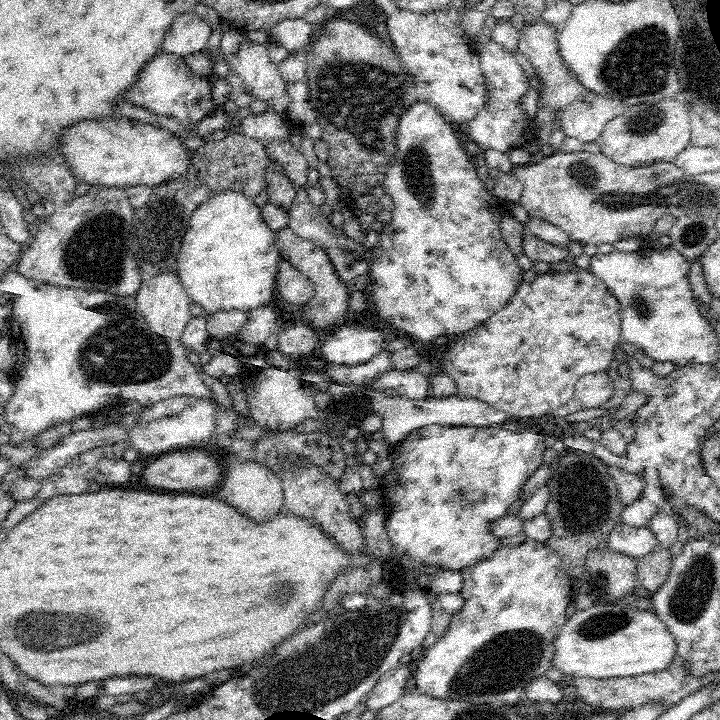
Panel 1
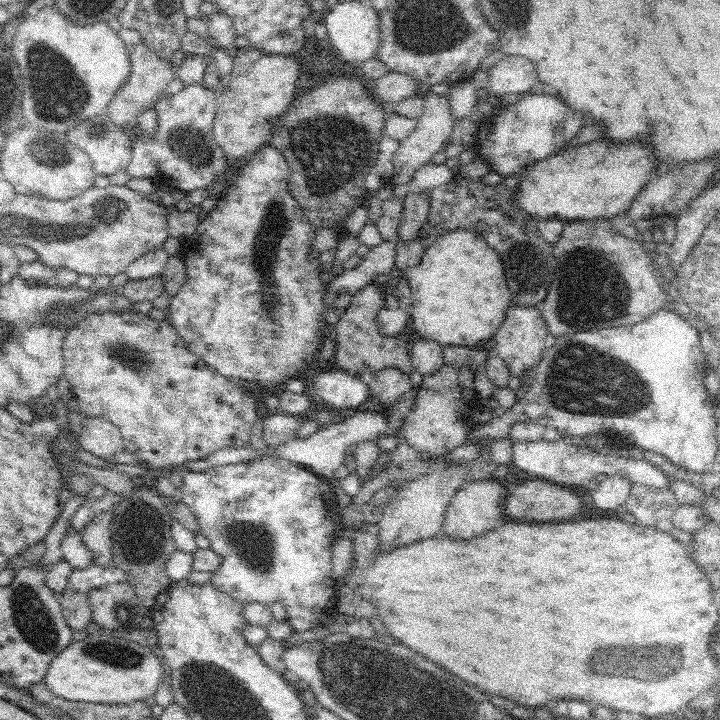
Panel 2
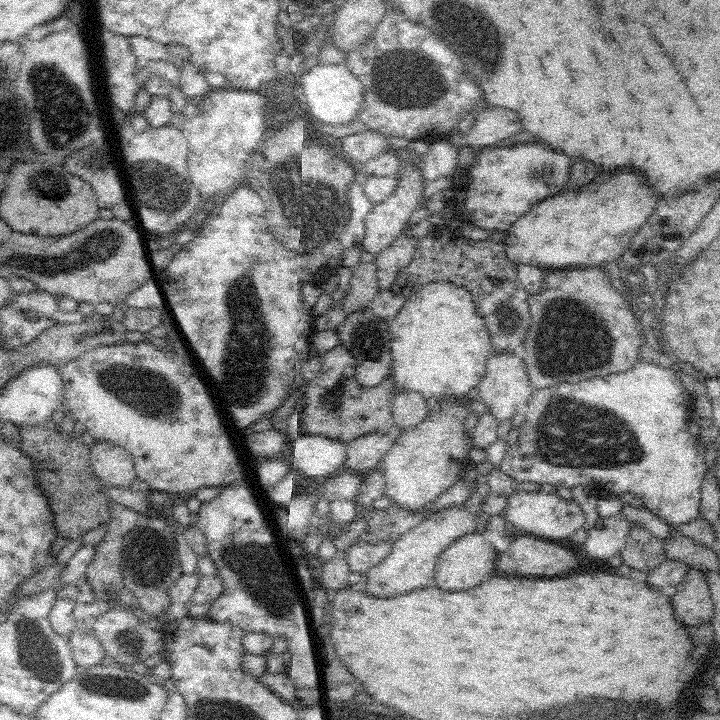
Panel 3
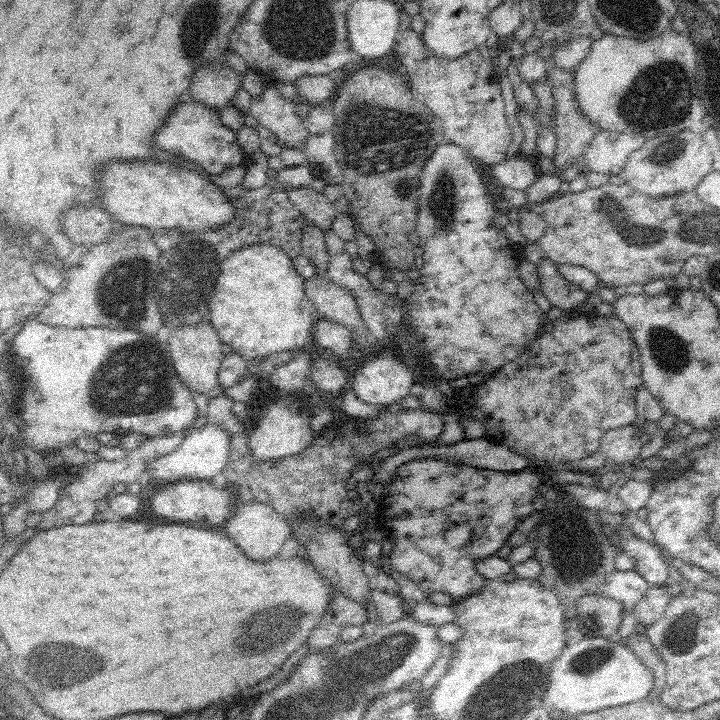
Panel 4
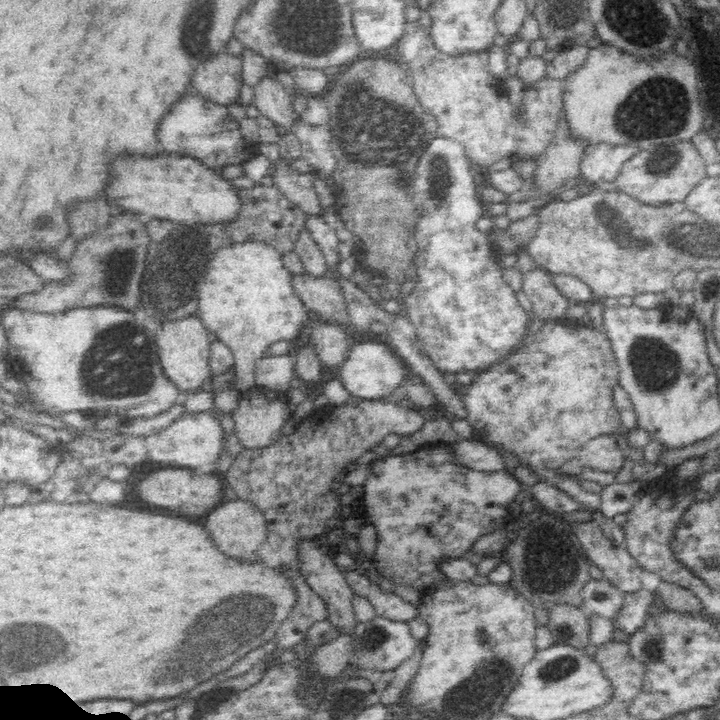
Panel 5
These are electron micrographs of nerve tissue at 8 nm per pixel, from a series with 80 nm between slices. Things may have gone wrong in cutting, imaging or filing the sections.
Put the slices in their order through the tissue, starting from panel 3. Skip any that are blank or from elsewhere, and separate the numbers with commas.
3, 2, 1, 4, 5

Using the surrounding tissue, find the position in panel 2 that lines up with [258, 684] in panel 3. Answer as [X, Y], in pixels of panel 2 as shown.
[247, 654]

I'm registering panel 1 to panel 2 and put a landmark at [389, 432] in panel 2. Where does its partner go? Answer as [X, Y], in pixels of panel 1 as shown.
[330, 398]

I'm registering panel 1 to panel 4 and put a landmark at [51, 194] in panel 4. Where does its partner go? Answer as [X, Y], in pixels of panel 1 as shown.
[27, 161]

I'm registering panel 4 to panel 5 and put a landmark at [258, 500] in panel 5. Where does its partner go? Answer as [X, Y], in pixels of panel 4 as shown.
[278, 510]

